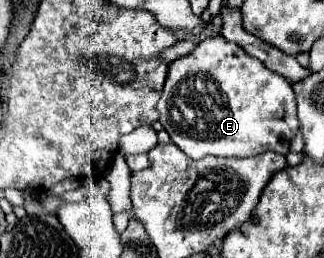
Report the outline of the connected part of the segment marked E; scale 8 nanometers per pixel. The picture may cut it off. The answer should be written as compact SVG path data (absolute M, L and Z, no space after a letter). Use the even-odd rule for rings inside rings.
M207 37L197 43L193 53L177 57L169 63L165 89L157 103L157 111L161 115L159 121L169 133L171 141L191 159L203 159L205 155L251 157L263 151L287 155L291 139L299 131L299 121L295 113L295 93L291 83L279 73L267 69L245 49L225 41L223 37Z

